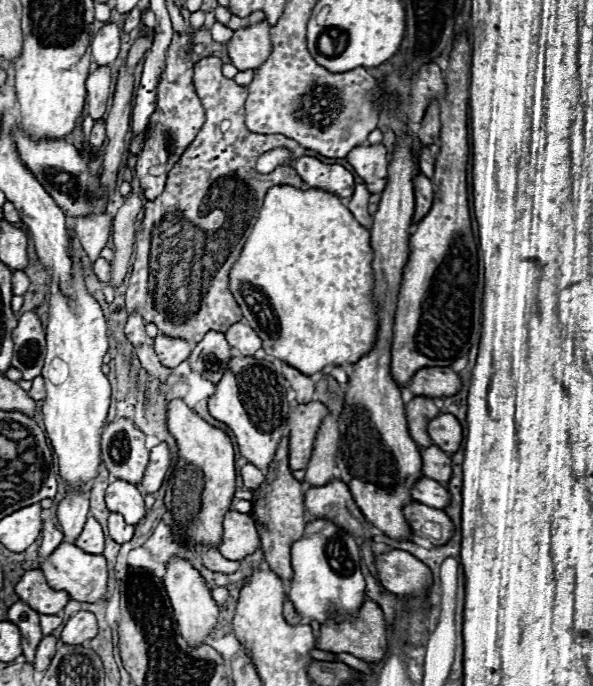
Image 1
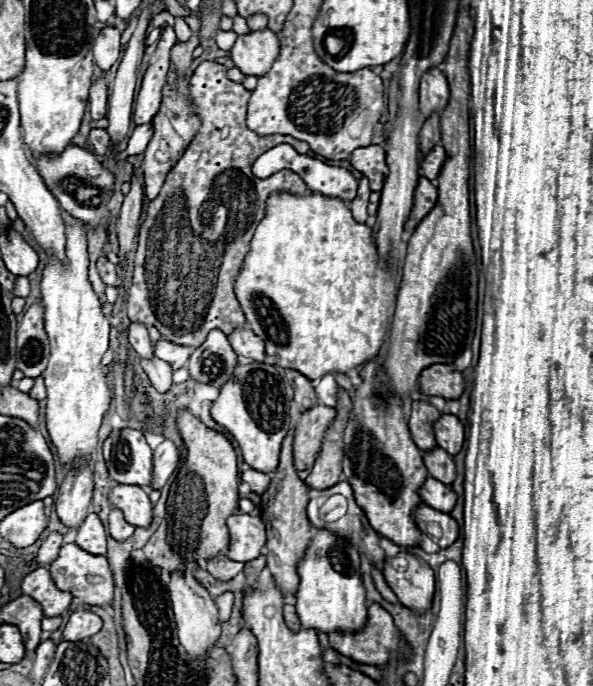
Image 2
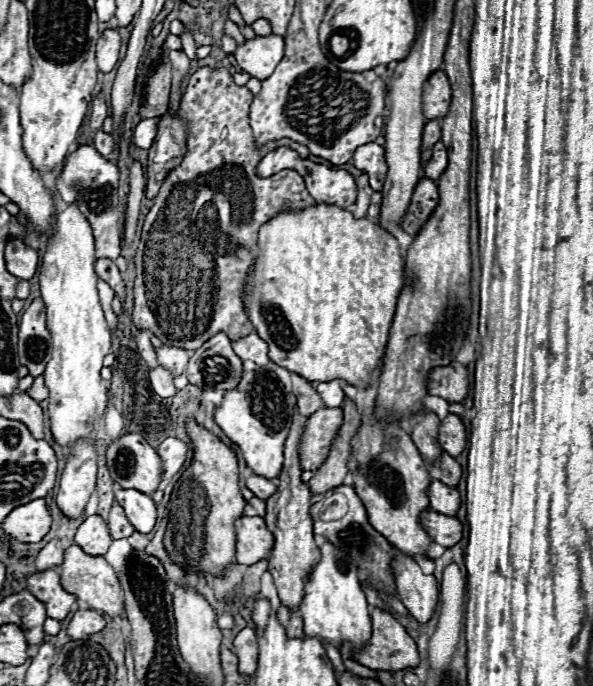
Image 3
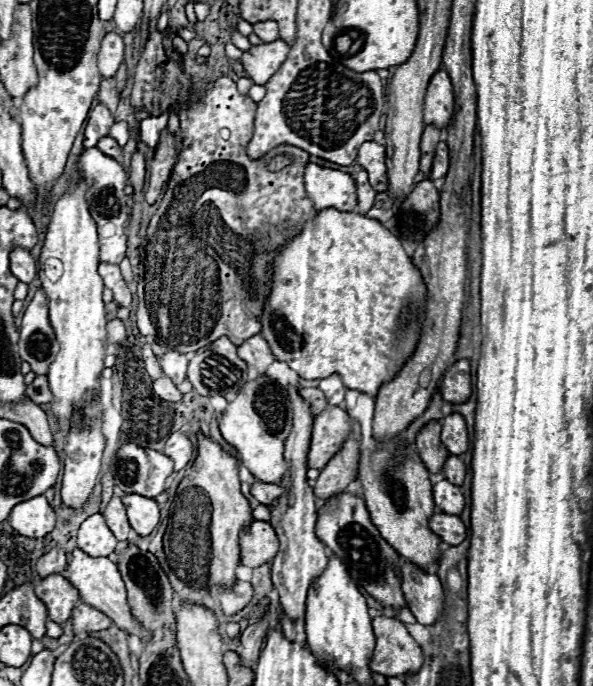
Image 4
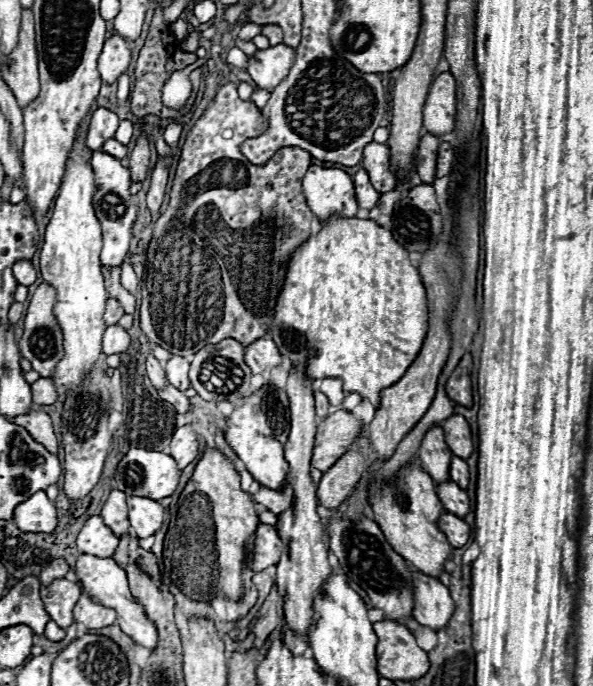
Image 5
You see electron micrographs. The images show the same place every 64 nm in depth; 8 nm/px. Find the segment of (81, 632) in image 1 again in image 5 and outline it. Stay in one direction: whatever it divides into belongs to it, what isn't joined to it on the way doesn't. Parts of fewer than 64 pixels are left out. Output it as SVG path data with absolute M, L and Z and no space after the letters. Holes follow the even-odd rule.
M82 592L78 604L74 606L74 620L86 628L104 628L116 622L116 610L94 602L88 592Z

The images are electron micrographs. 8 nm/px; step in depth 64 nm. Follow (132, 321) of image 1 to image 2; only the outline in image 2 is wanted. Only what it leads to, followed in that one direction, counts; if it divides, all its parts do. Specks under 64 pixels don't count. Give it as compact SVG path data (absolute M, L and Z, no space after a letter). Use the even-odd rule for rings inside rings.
M132 322L128 328L128 340L134 346L134 350L142 356L142 358L152 358L154 350L152 350L152 342L148 338L148 330L144 324L136 324Z

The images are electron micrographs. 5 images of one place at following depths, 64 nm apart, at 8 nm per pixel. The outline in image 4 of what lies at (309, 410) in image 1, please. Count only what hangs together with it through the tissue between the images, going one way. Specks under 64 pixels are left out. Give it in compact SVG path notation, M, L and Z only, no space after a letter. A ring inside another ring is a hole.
M332 408L318 414L314 418L308 466L322 470L334 458L334 454L342 448L350 430L352 430L352 422L346 410Z

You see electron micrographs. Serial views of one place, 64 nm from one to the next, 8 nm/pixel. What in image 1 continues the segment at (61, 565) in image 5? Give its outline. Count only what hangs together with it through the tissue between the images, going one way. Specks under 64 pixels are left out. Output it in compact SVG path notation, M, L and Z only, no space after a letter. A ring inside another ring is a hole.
M46 520L46 522L44 522L44 528L42 528L42 546L40 546L40 550L38 550L40 556L42 556L42 558L50 556L50 554L62 544L62 538L64 538L64 534L62 534L58 528L54 528L50 520Z

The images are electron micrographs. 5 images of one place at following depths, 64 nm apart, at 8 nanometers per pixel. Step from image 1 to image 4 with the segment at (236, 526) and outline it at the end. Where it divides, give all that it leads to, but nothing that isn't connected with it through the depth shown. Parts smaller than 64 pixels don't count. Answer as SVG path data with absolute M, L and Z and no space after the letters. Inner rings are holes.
M254 520L240 534L240 562L250 568L264 566L272 562L278 554L278 538L268 522Z

